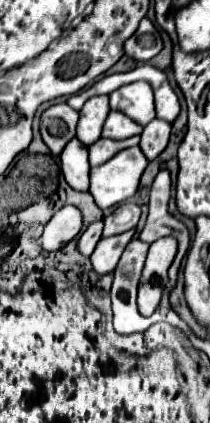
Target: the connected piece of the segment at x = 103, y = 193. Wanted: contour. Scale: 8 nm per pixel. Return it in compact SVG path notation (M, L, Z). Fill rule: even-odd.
M139 146L119 152L103 166L91 168L91 188L97 206L109 210L139 190L139 180L149 160Z

